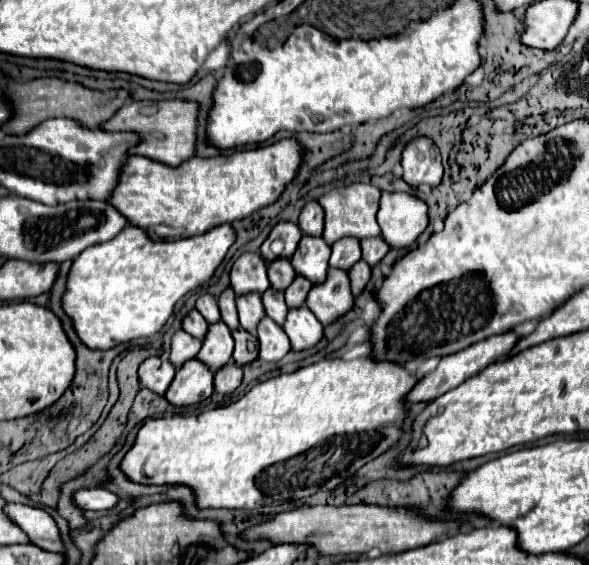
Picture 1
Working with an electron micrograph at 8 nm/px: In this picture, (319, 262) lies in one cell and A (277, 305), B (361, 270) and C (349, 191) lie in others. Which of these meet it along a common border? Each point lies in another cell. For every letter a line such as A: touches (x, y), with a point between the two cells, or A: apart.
A: apart
B: apart
C: touches (326, 240)

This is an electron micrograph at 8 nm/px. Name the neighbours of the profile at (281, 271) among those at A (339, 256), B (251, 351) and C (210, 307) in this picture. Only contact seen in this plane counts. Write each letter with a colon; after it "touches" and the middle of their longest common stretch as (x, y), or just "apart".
A: apart
B: apart
C: apart

